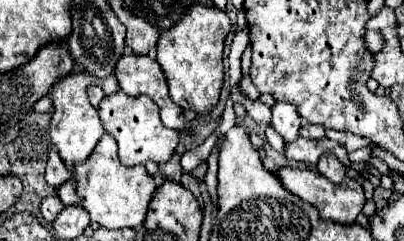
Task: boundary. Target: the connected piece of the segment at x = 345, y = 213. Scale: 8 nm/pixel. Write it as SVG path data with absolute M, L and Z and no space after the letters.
M289 166L273 170L273 174L281 180L283 188L287 188L291 194L299 196L303 202L309 202L311 206L315 206L323 220L333 220L333 222L339 222L339 224L351 224L351 222L355 222L357 214L365 206L363 188L361 188L359 182L351 182L351 178L345 178L337 186L337 184L329 182L325 176L321 176L321 174L313 172L313 170L307 170L307 168L289 168Z

